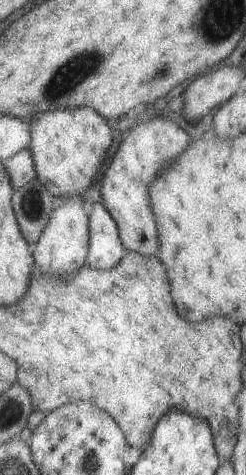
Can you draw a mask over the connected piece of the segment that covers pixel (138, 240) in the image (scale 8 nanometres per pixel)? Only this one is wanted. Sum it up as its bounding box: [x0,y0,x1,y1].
[100,117,190,259]

